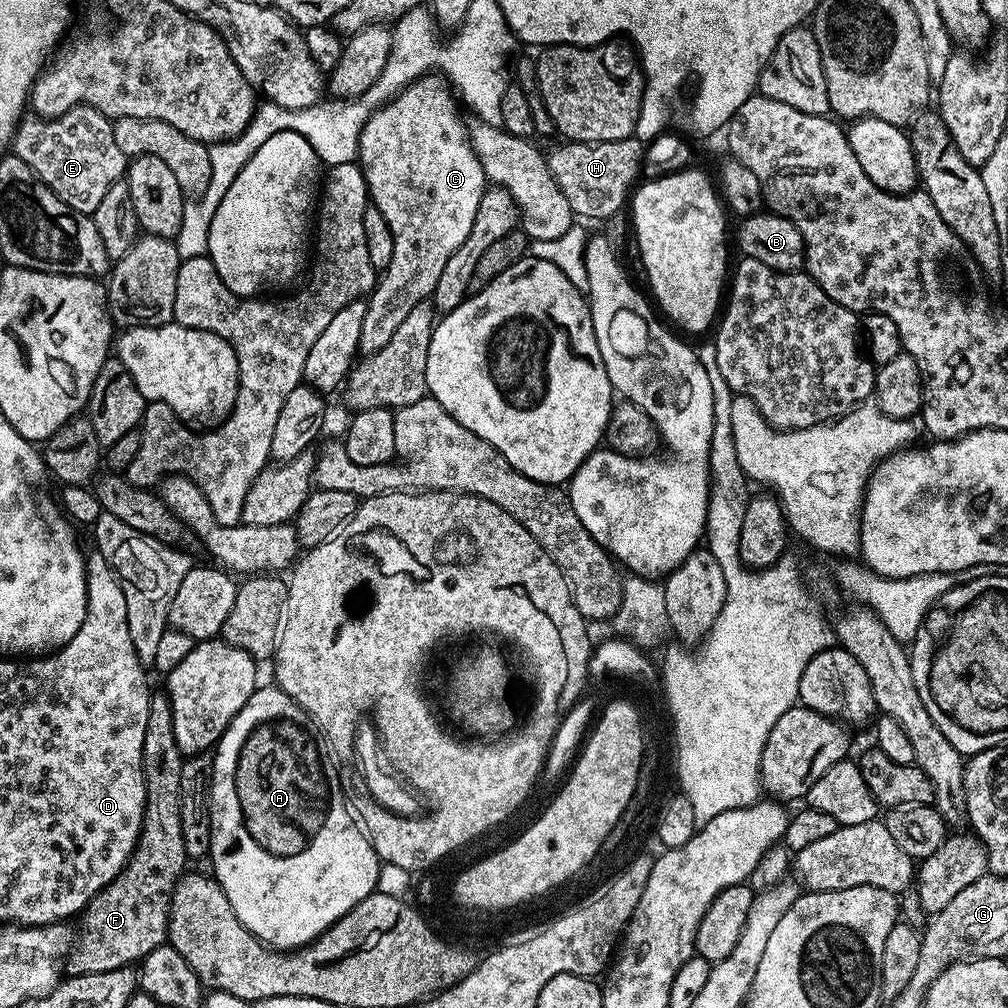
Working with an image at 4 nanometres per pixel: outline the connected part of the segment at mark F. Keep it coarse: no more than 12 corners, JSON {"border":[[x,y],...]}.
{"border":[[167,695],[148,701],[144,824],[82,912],[71,971],[135,965],[168,938],[188,855],[184,760]]}

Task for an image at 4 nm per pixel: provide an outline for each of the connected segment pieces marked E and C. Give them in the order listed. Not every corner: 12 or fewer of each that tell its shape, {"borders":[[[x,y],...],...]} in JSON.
{"borders":[[[85,104],[20,117],[11,155],[75,212],[125,179],[113,121]],[[443,75],[362,126],[394,258],[359,351],[394,338],[466,242],[486,191]]]}

